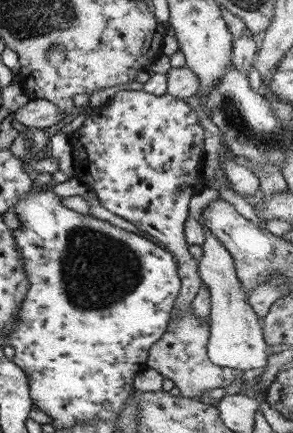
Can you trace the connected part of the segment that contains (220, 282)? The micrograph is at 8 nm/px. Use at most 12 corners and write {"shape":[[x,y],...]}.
{"shape":[[204,231],[198,276],[210,295],[206,354],[245,372],[266,365],[262,326],[233,260]]}

